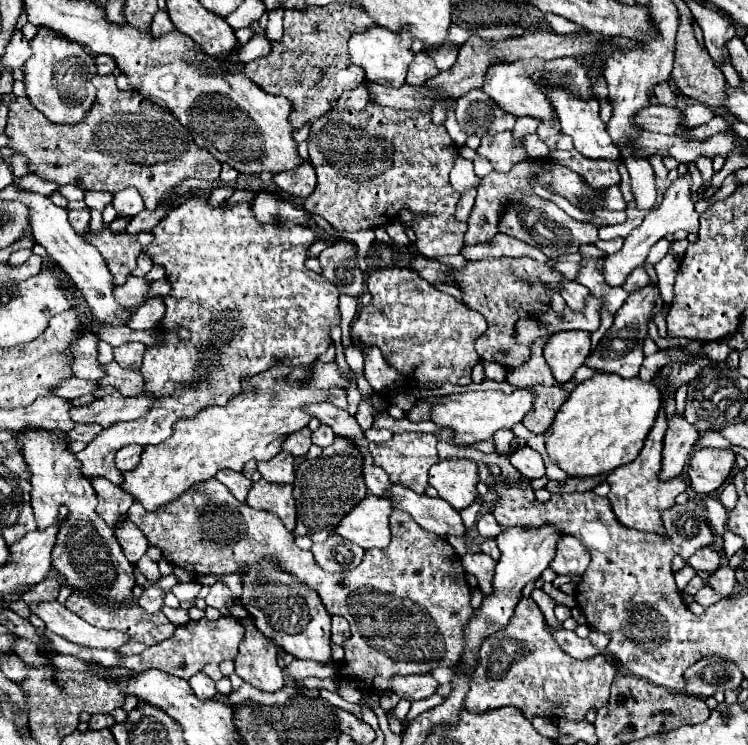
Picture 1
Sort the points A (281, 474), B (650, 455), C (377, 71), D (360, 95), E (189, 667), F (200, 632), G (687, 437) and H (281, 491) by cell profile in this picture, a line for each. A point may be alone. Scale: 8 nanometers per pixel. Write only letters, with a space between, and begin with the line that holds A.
A
B
C
D
E F
G
H

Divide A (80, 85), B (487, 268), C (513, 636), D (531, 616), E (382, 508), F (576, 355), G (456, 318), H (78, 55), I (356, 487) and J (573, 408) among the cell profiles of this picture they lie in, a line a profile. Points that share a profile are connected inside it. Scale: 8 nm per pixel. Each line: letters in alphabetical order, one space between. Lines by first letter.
A H
B
C D
E
F
G
I
J

